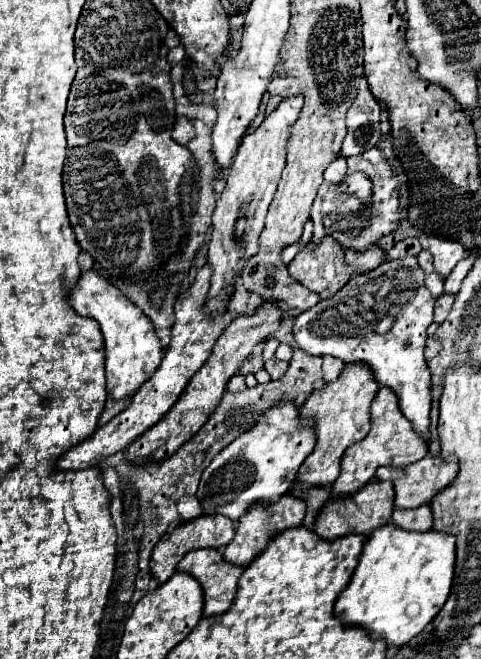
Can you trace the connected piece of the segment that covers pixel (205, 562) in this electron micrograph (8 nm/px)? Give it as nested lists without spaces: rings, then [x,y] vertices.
[[[194,549],[182,557],[178,571],[192,575],[204,591],[202,617],[214,617],[228,611],[236,595],[236,583],[244,571],[240,565],[226,563],[214,549]]]

